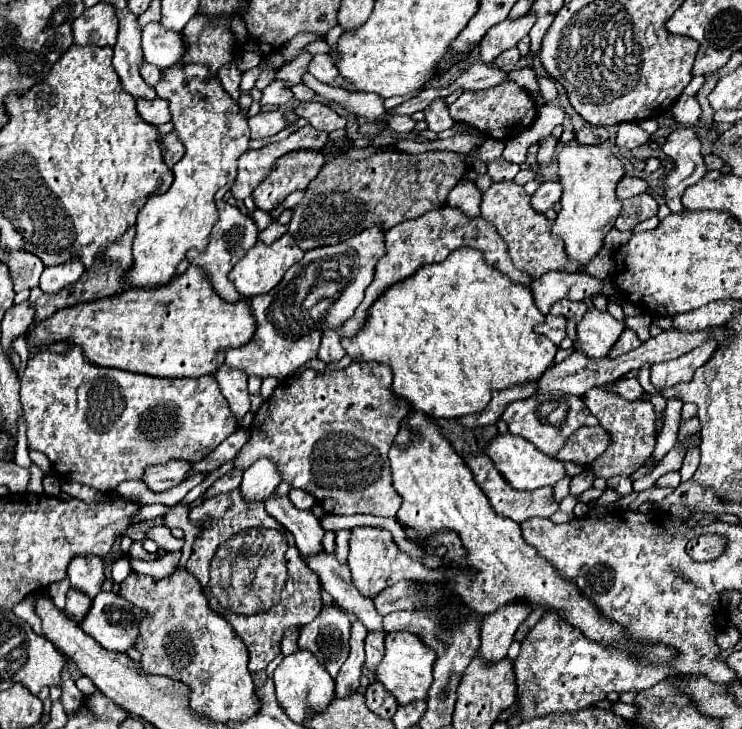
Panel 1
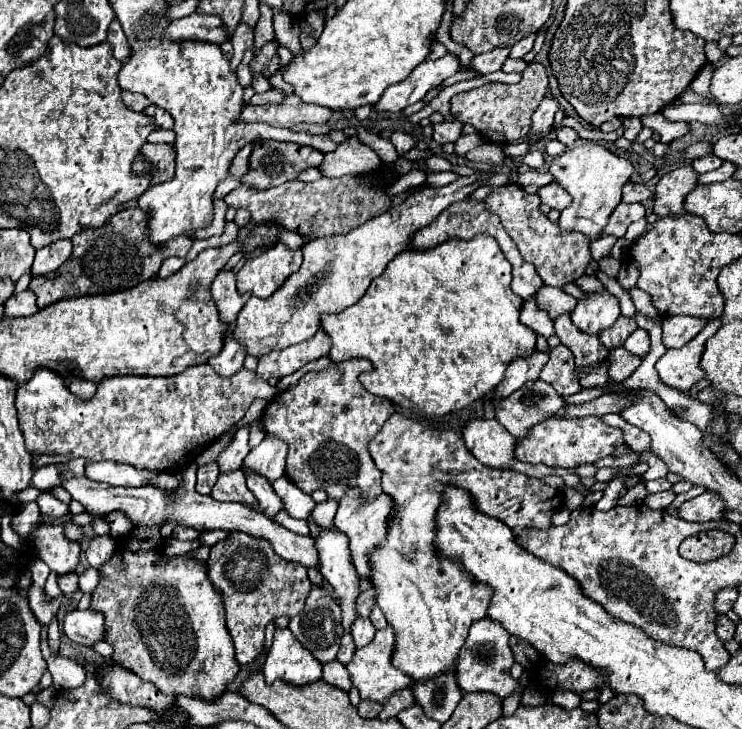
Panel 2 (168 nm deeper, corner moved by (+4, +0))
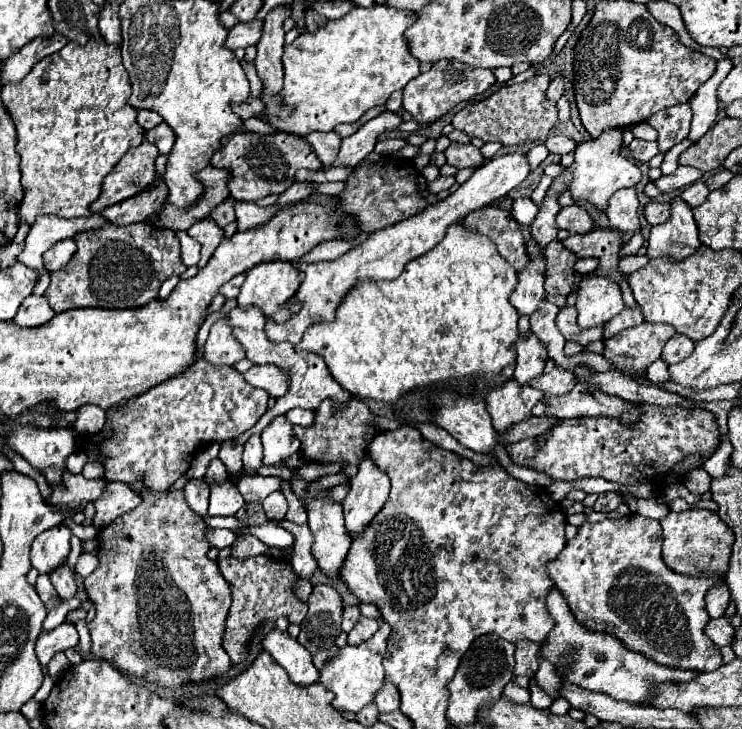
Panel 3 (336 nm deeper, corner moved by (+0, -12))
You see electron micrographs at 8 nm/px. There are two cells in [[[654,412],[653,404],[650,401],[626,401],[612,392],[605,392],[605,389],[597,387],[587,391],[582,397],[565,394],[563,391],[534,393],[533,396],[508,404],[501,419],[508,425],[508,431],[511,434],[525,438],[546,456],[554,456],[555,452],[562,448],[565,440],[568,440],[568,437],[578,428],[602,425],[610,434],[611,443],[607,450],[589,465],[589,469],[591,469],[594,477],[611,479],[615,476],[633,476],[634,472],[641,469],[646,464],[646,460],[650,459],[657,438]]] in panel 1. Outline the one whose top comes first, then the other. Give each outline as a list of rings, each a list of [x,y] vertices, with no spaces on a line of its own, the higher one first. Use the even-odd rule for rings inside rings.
[[[601,387],[587,391],[581,400],[590,413],[598,418],[599,425],[611,436],[607,450],[589,465],[594,477],[611,479],[615,476],[633,476],[634,472],[641,469],[646,460],[650,459],[656,445],[653,404],[650,401],[626,401],[612,392],[605,392]]]
[[[563,391],[534,393],[533,396],[512,402],[504,409],[501,419],[508,425],[511,434],[525,438],[546,456],[554,456],[578,428],[599,425],[598,418],[590,413],[581,397]]]

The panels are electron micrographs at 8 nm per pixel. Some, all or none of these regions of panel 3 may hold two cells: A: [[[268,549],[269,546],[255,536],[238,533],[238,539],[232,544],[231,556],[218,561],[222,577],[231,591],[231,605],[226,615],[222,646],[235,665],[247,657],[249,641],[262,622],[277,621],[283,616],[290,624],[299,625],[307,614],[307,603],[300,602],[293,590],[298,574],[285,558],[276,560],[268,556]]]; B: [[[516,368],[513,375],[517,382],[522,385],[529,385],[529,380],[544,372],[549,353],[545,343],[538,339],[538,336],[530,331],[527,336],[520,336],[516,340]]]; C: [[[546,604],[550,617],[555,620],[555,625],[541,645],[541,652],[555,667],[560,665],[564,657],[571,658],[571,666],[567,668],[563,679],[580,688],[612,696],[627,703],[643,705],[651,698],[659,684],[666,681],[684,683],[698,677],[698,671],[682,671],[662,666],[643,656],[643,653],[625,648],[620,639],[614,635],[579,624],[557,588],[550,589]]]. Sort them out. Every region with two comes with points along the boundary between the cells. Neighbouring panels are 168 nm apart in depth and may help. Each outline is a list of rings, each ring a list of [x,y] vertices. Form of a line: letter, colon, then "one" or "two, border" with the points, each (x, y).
A: two, border (266, 555), (253, 555), (245, 558), (231, 556)
B: one
C: one

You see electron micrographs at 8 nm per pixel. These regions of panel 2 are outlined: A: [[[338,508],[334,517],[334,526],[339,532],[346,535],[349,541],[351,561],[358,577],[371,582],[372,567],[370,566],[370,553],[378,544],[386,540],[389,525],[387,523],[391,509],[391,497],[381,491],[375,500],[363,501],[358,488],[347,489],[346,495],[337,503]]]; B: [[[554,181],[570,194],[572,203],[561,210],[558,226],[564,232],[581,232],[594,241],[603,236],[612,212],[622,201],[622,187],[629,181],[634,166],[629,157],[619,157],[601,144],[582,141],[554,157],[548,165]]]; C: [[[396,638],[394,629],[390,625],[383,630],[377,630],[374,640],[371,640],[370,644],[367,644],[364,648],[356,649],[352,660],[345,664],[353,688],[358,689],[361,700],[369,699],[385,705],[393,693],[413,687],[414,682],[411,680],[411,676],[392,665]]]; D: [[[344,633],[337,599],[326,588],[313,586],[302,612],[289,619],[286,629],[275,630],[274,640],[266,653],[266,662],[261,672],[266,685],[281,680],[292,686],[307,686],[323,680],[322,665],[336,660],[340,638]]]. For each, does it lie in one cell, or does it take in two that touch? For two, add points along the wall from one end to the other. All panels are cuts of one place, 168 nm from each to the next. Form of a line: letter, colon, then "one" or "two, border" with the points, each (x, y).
A: one
B: one
C: one
D: two, border (288, 627), (289, 631), (322, 664)

